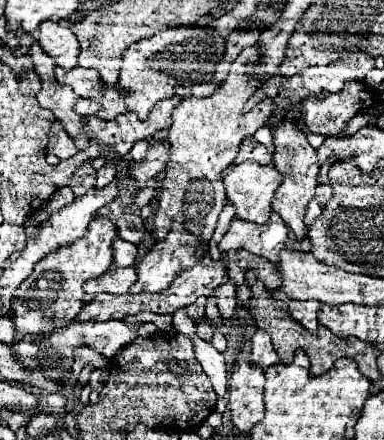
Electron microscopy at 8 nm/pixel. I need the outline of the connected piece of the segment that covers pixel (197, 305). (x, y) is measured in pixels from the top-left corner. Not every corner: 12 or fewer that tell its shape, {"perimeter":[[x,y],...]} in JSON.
{"perimeter":[[204,298],[186,308],[194,322],[204,320]]}

